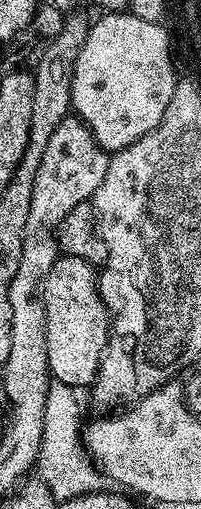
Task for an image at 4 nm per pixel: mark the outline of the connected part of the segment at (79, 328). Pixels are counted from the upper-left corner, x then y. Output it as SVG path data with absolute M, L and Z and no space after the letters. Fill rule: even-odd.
M58 257L43 287L47 316L47 360L56 381L74 388L92 387L105 345L109 343L109 310L103 304L99 278L88 262Z

